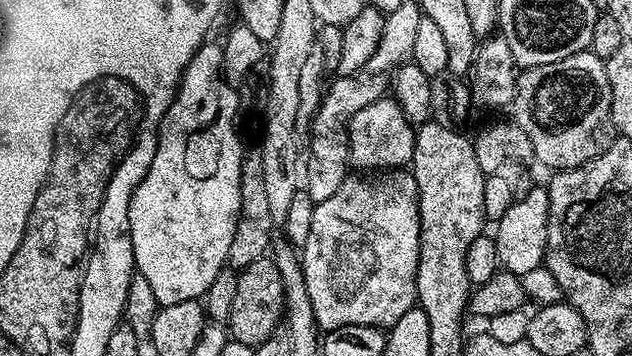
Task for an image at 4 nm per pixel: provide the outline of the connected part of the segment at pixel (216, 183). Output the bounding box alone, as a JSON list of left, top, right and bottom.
[129,41,245,306]

